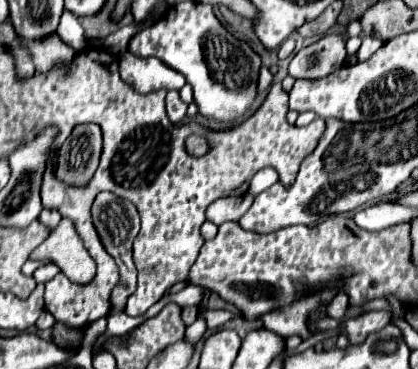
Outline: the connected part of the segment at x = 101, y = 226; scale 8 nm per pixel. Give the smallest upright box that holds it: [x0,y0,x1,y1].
[91,191,139,311]

